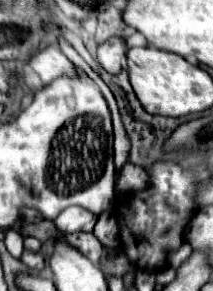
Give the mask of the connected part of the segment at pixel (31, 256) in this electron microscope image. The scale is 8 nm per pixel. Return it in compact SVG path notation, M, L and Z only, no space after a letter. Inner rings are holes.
M24 250L24 254L22 254L22 258L20 258L30 270L34 270L34 272L42 272L44 270L44 256L40 254L40 252L30 252L30 250Z

